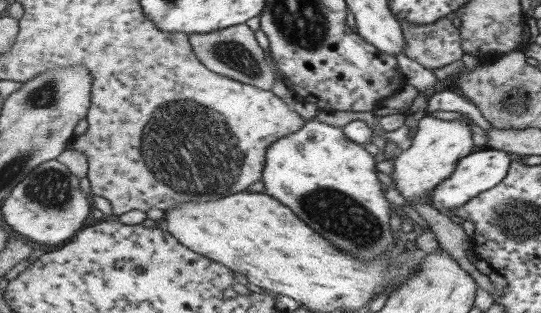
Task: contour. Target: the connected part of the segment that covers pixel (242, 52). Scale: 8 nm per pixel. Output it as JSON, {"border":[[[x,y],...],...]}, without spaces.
{"border":[[[249,25],[227,27],[225,30],[213,32],[213,34],[191,34],[189,43],[196,51],[198,58],[210,71],[225,75],[240,83],[264,88],[267,91],[273,89],[275,75],[273,75],[271,67],[267,65],[265,53],[261,49],[261,45],[257,43],[255,33]]]}

